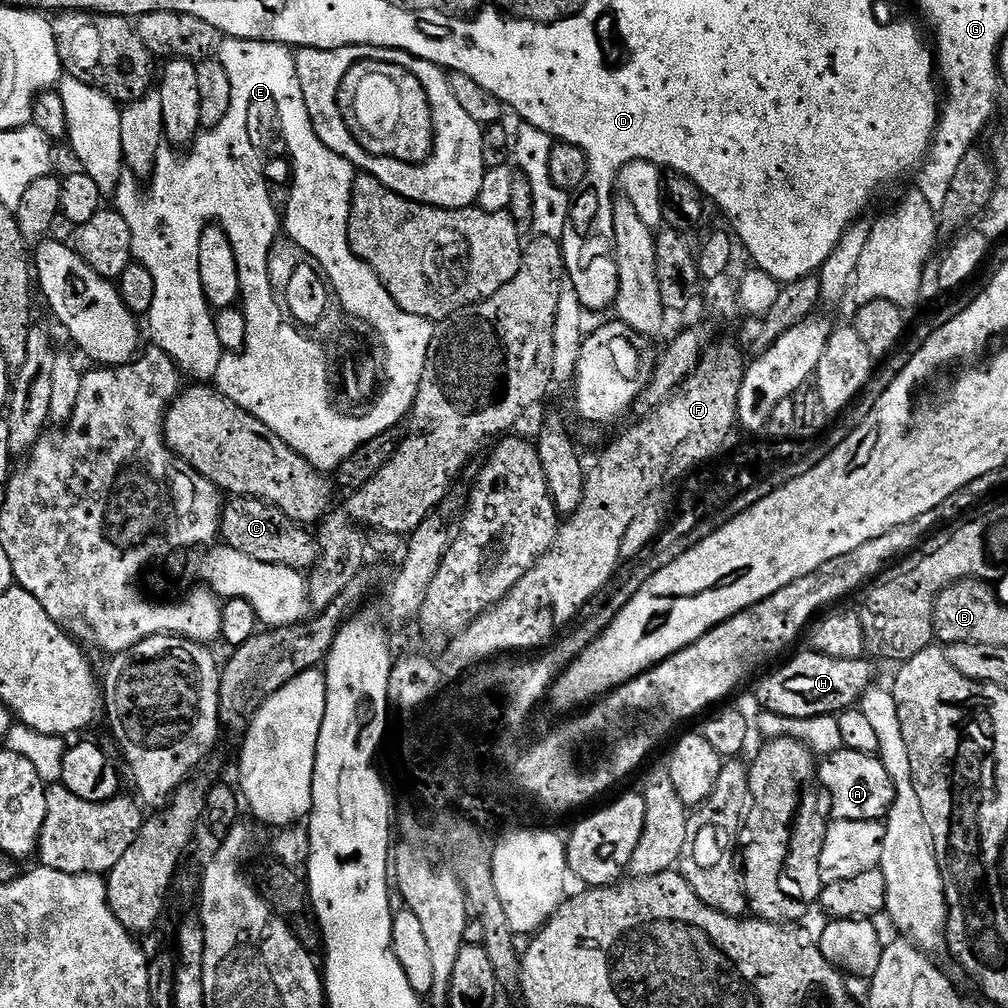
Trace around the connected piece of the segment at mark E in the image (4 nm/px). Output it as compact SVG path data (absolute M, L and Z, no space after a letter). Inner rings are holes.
M224 38L221 42L218 59L222 66L226 68L226 72L230 76L230 86L233 87L230 108L226 111L226 116L222 118L222 122L213 128L201 131L197 135L190 148L192 153L185 160L176 153L179 151L173 150L168 146L162 147L157 154L156 165L150 177L148 185L152 185L148 188L148 196L143 196L140 193L138 186L140 184L132 178L121 179L120 183L116 185L114 193L114 199L116 199L116 204L114 204L115 211L123 214L126 218L126 226L130 226L132 255L135 263L144 264L146 270L150 270L150 274L154 278L154 286L156 287L154 290L154 306L150 306L146 317L146 323L148 323L152 338L151 343L171 357L185 375L190 374L192 377L198 378L199 380L197 381L199 383L209 383L212 381L210 379L216 375L214 387L217 392L222 393L226 398L230 398L230 402L242 406L242 410L254 414L254 418L261 420L275 436L282 438L286 442L286 446L290 446L298 455L304 456L320 472L332 474L335 473L337 466L342 462L346 462L346 458L350 458L350 454L354 454L354 450L358 450L358 446L370 442L370 438L378 438L384 432L393 431L397 427L395 424L400 419L401 423L411 413L412 404L415 402L416 395L418 394L418 386L422 382L422 370L428 361L428 351L430 350L434 324L433 321L426 318L418 318L418 314L406 314L406 310L402 310L398 306L398 302L394 302L394 298L390 298L386 286L382 286L382 282L378 282L378 274L374 274L374 270L370 270L370 266L366 262L362 262L352 253L352 247L348 241L348 223L350 222L350 206L352 205L352 183L356 181L358 172L351 159L347 160L344 154L330 150L318 138L316 124L310 118L308 107L306 106L306 98L302 94L302 82L298 78L296 57L293 49L289 45L275 44L274 42ZM280 148L288 148L288 156L292 159L292 185L288 188L288 208L284 208L284 204L279 200L276 192L276 189L280 186ZM216 221L218 221L219 227L223 228L234 246L234 254L238 262L238 274L240 275L242 311L248 323L248 341L235 354L226 354L221 346L221 342L218 339L215 315L208 300L205 298L201 278L198 274L198 242L200 241L200 236L204 232L206 222ZM284 240L292 242L308 258L314 258L318 262L323 262L328 272L331 273L332 280L336 280L336 288L340 288L340 296L344 296L344 304L348 304L348 308L352 308L352 312L348 312L348 330L344 328L340 332L338 342L336 342L336 338L332 338L332 340L326 338L326 326L324 326L324 318L322 316L314 318L312 344L304 344L304 340L300 340L300 336L296 336L296 332L288 332L288 328L284 328L284 324L280 324L280 312L276 312L276 308L272 308L272 300L268 300L268 292L264 292L264 259L262 256L264 255L265 248L268 248L268 250L276 248ZM355 348L357 352L356 360L347 360L344 356L350 355Z

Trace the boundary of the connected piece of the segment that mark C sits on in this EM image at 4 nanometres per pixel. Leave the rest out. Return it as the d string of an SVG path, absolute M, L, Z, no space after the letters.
M238 496L229 501L229 504L227 501L223 505L220 514L220 536L227 547L238 550L238 554L246 554L246 558L254 558L258 562L274 566L286 566L297 570L311 570L315 566L320 548L317 537L305 525L296 523L273 504L268 504L265 500L256 500L253 496Z

